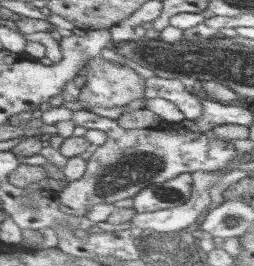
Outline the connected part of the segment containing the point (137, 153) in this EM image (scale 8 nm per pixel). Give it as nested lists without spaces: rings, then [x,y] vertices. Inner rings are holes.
[[[62,106],[50,107],[37,115],[45,125],[73,121],[76,126],[86,130],[98,130],[107,135],[107,140],[102,146],[92,148],[91,155],[85,156],[85,172],[79,179],[68,181],[67,185],[56,193],[58,210],[69,217],[85,216],[94,204],[111,205],[122,199],[131,199],[150,184],[165,182],[178,174],[223,171],[229,167],[229,161],[238,154],[232,145],[210,134],[179,135],[153,129],[126,130],[120,128],[114,120],[101,118],[83,110],[72,112]]]

